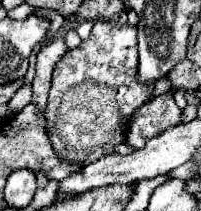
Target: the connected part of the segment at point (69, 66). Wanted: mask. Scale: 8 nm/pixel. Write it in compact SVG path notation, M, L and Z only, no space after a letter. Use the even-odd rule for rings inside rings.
M95 23L89 39L81 41L77 49L71 49L63 55L63 59L53 71L51 93L45 111L47 135L61 159L87 165L89 159L93 159L93 155L97 155L99 159L99 155L105 155L105 151L115 151L115 145L125 141L121 139L121 127L125 127L125 119L129 119L129 115L133 115L137 107L147 103L153 93L153 87L141 87L141 83L133 83L133 71L137 71L137 27L133 25ZM85 83L93 83L93 87L109 91L109 103L113 103L113 111L117 111L117 123L113 123L113 127L101 127L101 143L93 143L93 147L77 151L77 147L69 147L69 143L61 139L61 131L57 131L57 107L61 107L61 95L65 95L65 91L73 91L73 87L85 87Z

